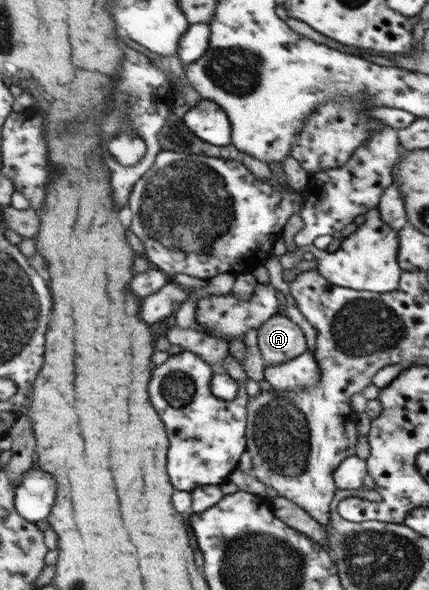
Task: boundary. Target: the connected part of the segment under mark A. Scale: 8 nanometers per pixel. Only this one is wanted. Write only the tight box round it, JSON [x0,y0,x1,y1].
[256,315,307,365]

